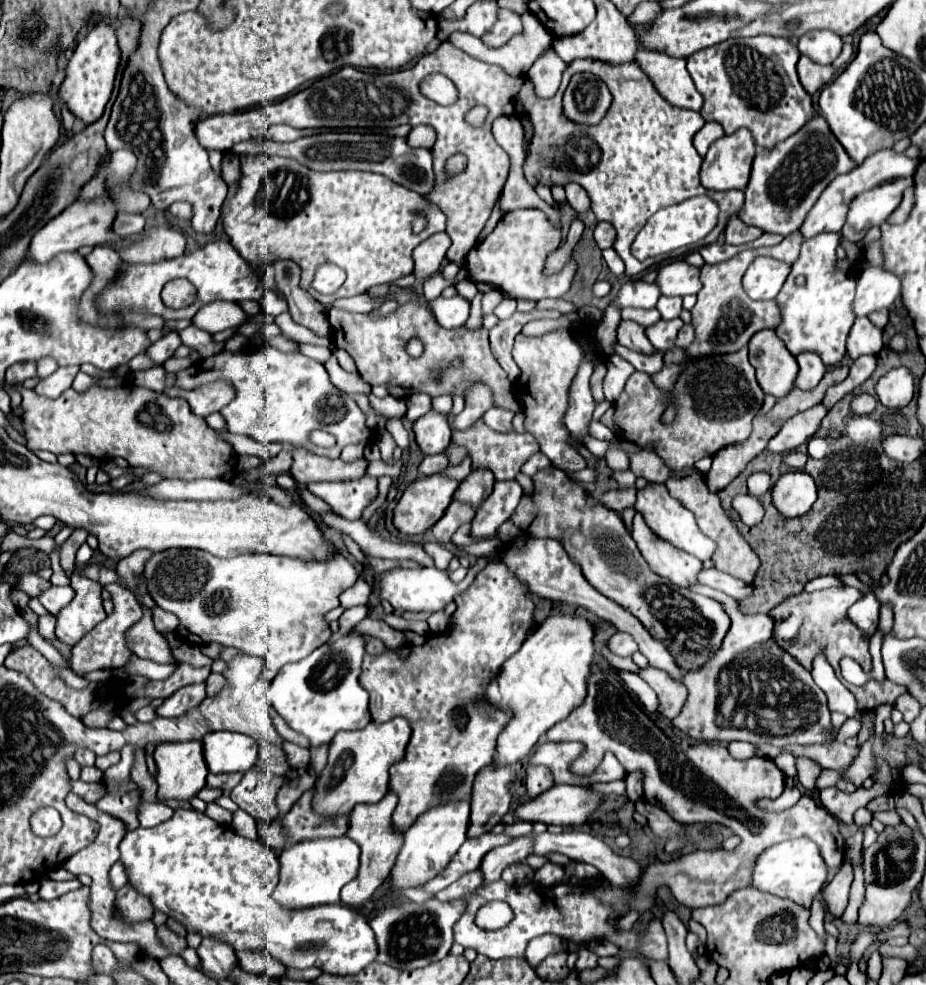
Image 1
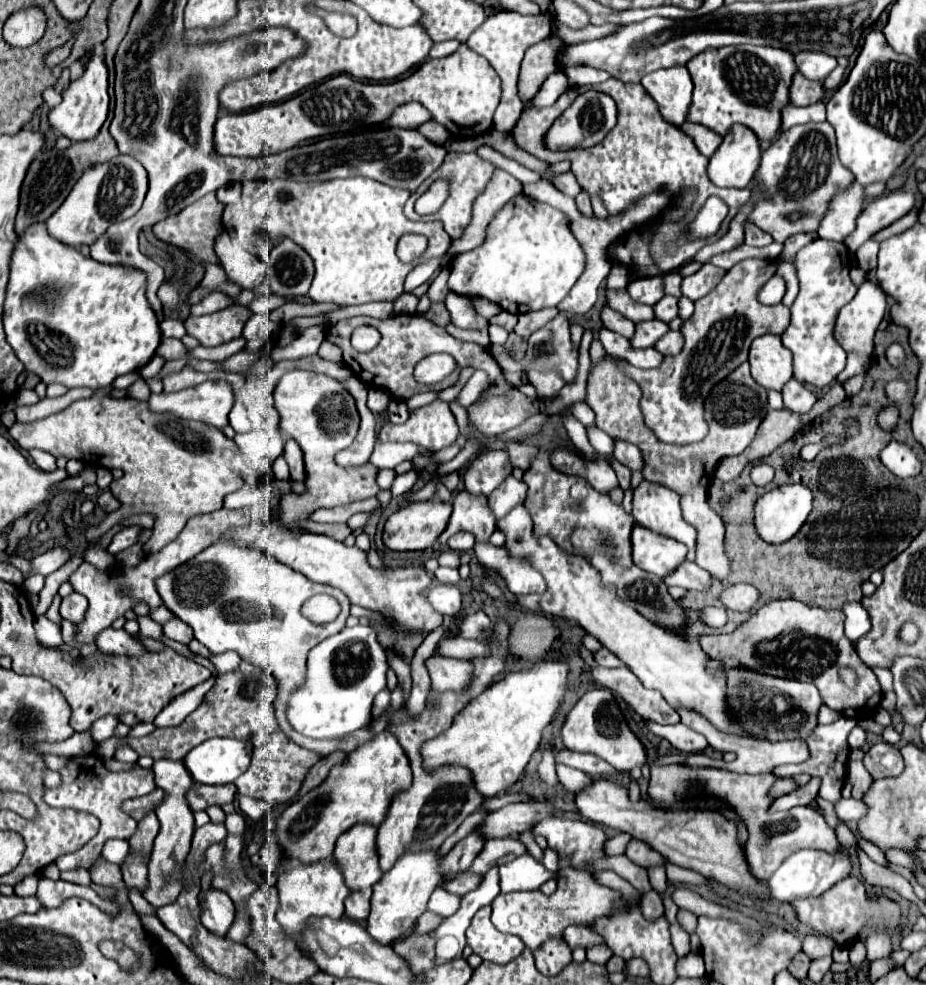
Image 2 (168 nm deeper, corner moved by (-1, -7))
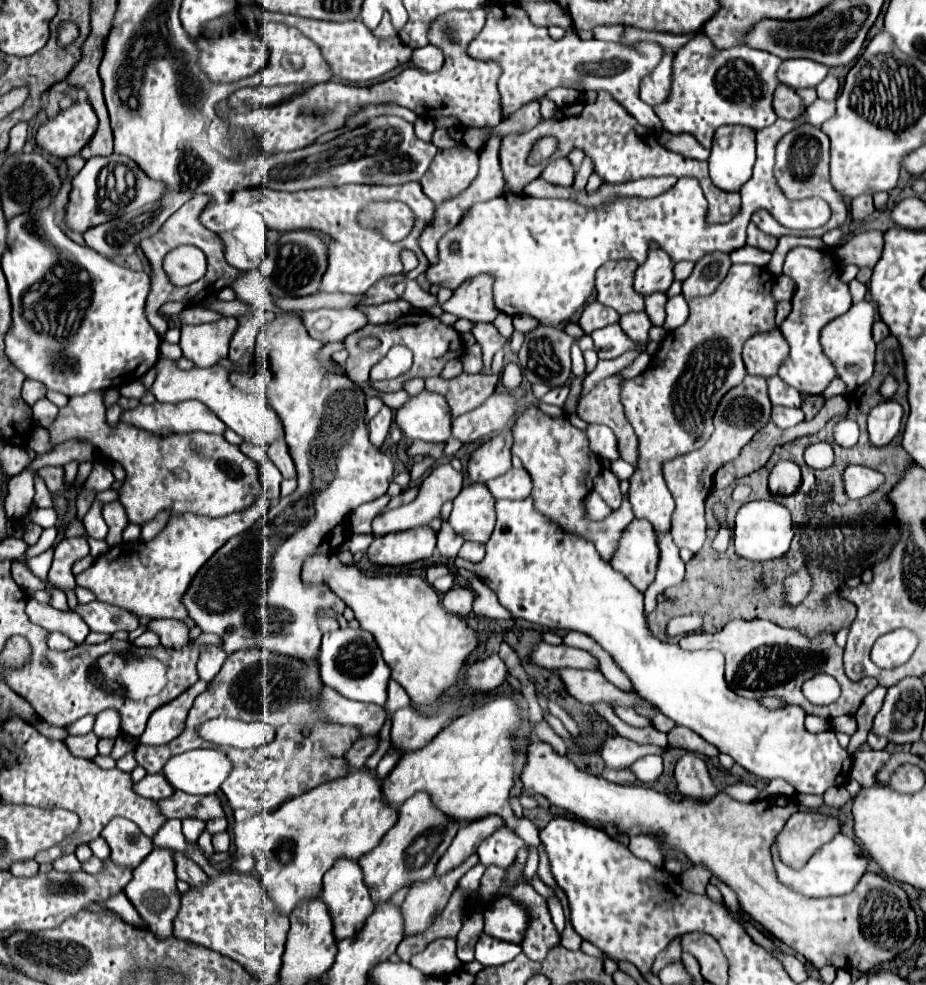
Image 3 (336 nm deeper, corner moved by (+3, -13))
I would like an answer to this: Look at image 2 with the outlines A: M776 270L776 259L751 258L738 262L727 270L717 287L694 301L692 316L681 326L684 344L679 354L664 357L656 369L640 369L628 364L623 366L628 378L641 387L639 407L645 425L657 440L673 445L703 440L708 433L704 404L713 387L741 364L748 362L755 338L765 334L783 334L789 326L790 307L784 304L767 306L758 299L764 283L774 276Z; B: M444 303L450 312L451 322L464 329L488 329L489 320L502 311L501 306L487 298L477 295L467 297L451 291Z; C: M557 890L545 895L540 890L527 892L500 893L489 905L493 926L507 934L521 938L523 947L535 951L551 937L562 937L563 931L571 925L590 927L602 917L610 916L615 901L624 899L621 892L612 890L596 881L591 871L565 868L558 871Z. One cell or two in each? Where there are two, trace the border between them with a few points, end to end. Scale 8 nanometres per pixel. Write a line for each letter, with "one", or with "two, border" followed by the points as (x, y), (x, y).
A: one
B: two, border (468, 297), (467, 300), (470, 305), (488, 320)
C: one

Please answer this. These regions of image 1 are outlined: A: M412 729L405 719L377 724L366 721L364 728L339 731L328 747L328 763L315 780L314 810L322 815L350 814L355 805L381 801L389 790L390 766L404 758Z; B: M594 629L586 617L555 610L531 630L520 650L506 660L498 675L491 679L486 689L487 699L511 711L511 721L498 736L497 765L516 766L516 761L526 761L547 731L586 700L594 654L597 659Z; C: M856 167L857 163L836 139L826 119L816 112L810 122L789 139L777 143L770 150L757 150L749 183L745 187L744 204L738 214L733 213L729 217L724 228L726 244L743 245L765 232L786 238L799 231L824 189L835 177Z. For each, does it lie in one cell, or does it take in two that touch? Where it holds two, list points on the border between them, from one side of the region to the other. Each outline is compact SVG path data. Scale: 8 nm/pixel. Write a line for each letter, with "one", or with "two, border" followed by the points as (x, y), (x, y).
A: one
B: one
C: two, border (738, 214), (738, 217), (743, 222), (758, 226), (765, 231)

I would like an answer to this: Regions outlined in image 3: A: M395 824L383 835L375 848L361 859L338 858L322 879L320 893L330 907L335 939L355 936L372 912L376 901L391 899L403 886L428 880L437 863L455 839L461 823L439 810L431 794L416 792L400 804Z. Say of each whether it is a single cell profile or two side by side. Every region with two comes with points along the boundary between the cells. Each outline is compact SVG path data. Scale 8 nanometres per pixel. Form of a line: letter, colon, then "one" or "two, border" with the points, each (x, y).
A: two, border (358, 860), (357, 863), (373, 903)

